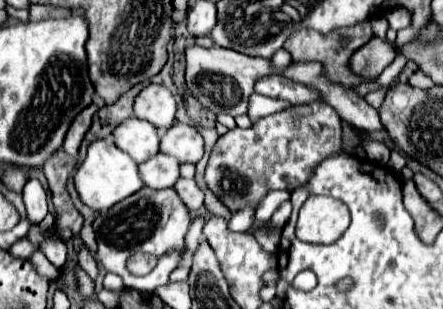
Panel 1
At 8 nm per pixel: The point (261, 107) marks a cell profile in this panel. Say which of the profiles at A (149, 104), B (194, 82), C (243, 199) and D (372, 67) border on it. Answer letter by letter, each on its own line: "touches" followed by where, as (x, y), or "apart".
A: apart
B: touches (248, 102)
C: touches (272, 113)
D: apart

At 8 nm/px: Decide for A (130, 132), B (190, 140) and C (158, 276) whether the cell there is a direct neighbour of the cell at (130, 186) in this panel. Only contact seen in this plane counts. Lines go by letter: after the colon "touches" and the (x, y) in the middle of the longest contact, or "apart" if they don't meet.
A: touches (123, 151)
B: apart
C: touches (126, 196)

